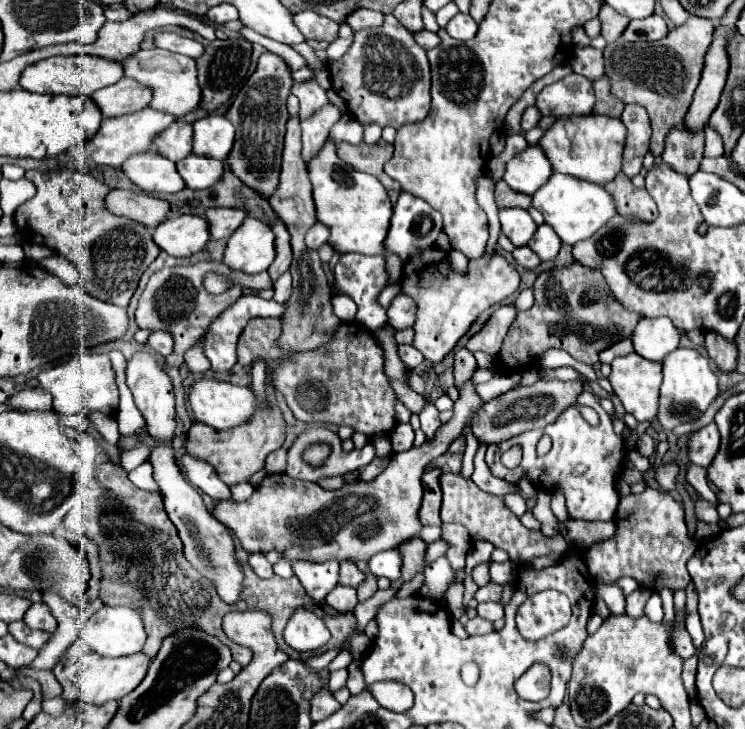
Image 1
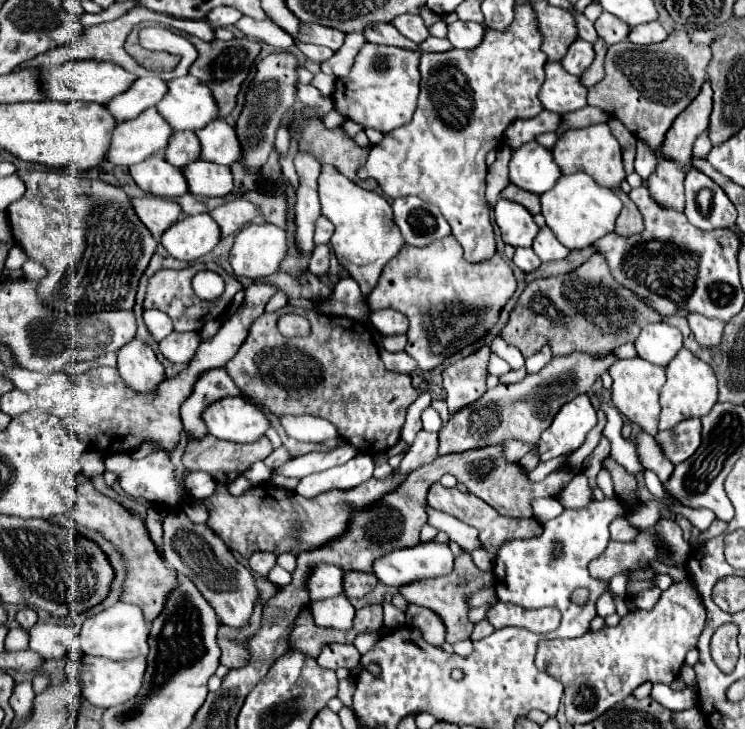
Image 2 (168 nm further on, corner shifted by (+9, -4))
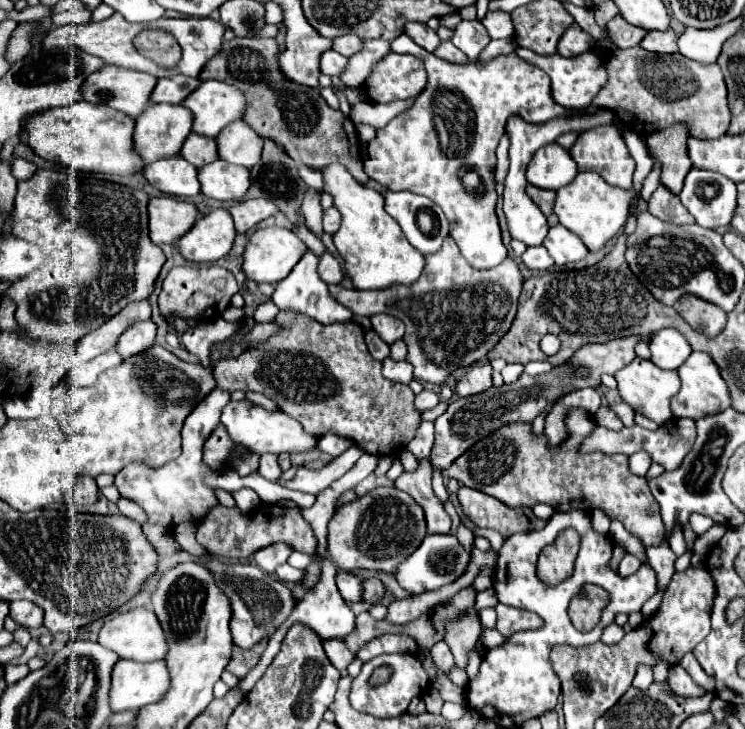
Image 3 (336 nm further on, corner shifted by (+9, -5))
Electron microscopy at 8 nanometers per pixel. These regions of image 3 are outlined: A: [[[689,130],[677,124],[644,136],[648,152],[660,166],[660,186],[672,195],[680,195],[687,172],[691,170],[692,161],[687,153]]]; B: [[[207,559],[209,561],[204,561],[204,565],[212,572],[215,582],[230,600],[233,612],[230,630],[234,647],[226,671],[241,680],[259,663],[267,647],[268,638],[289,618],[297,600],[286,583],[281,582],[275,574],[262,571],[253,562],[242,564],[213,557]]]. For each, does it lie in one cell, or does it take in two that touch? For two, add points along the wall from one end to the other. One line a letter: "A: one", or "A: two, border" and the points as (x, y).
A: one
B: two, border (267, 639), (263, 638), (249, 649), (234, 646)

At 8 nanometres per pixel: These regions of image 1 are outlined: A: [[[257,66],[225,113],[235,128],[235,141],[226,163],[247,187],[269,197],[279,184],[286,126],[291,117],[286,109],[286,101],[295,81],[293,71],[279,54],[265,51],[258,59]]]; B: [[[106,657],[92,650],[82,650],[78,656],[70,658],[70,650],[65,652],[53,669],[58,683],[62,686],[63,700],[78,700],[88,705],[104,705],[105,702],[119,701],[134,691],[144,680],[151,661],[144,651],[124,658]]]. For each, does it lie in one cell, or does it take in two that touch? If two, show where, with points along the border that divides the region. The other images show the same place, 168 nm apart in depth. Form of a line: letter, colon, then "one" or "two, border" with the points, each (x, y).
A: one
B: one

